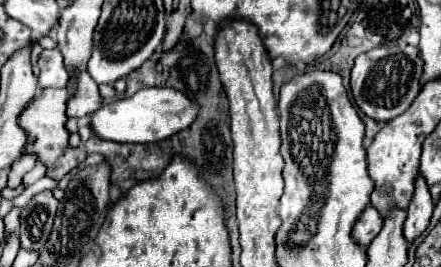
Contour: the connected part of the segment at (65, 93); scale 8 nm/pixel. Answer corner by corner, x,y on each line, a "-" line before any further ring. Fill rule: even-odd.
69,82
69,86
65,90
43,90
39,100
33,100
29,104
27,110
23,110
19,124
21,128
25,128
25,132
29,134
29,142
25,146
25,150
33,150
37,154
37,160
43,162
47,166
47,176
53,180
61,180
63,174
67,174
69,170
73,170
77,164
81,164
85,160
85,152
83,148
69,148
67,140
69,140
69,132
65,130
65,102
69,100
73,92
73,84

